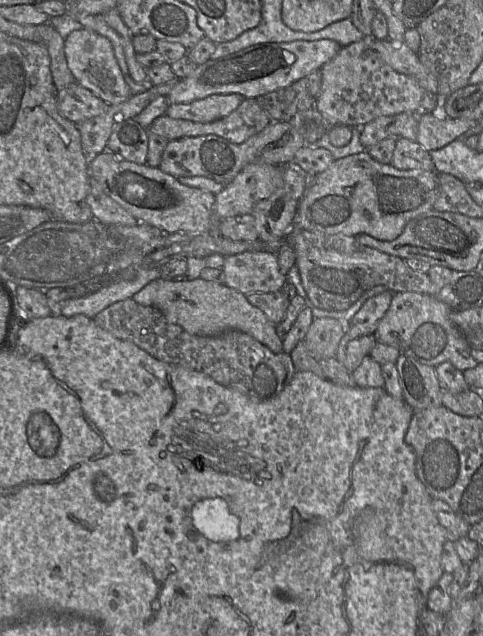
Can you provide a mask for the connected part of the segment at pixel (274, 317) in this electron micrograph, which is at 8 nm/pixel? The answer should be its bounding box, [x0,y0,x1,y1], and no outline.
[246,282,297,325]

